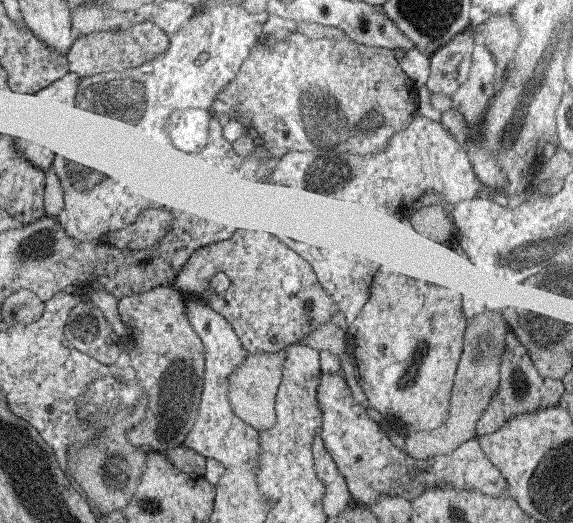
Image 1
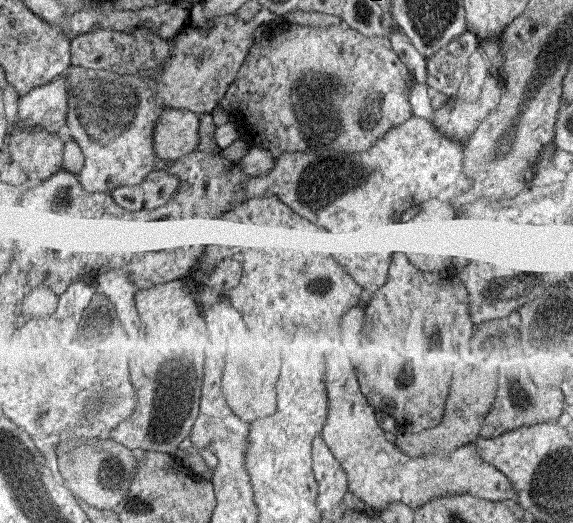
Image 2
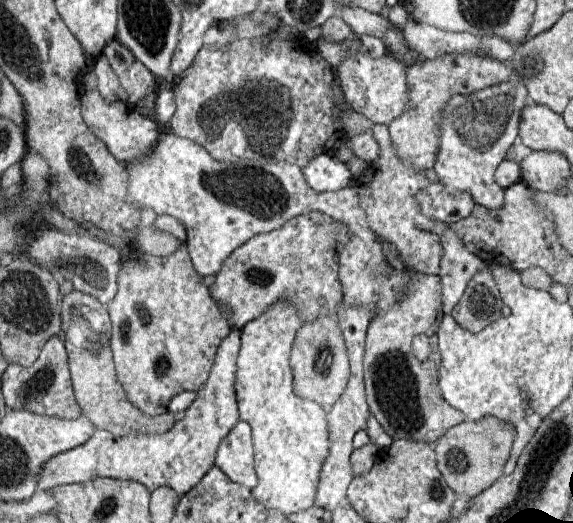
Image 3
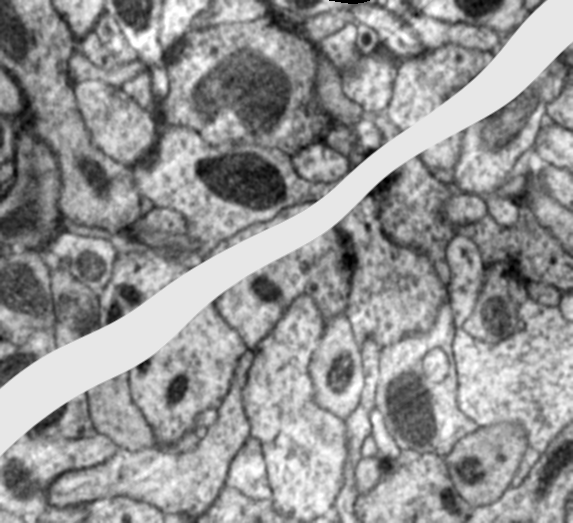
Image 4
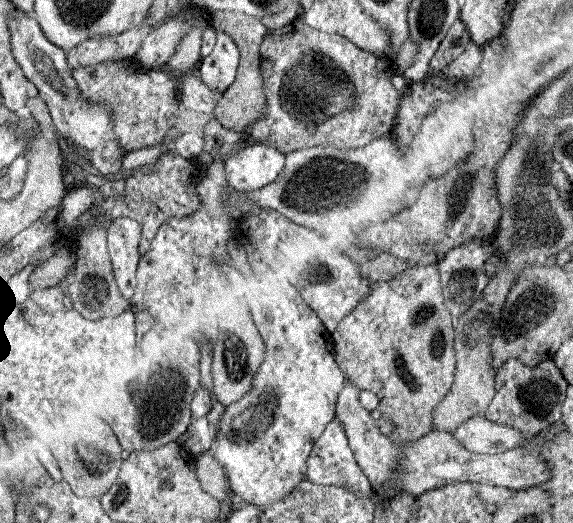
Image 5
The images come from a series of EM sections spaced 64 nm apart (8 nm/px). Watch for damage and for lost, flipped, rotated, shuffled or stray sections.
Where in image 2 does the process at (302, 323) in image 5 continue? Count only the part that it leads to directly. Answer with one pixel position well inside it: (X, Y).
(277, 456)

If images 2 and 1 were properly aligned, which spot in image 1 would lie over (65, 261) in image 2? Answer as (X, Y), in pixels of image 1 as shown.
(47, 273)

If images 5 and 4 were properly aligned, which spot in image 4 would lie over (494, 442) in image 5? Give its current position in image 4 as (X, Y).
(87, 457)

